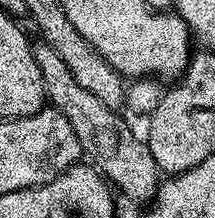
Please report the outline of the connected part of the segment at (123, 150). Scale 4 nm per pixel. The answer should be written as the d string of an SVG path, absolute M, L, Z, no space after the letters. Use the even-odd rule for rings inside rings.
M37 43L32 53L42 74L47 99L51 107L59 110L70 122L70 126L74 126L74 134L78 134L83 155L89 156L89 161L96 160L92 161L95 167L103 173L109 183L116 183L120 187L119 191L123 196L137 202L151 201L158 187L158 169L147 143L141 137L139 140L128 129L127 122L116 117L119 115L113 109L98 102L98 98L94 98L94 94L90 94L88 90L82 90L82 86L74 82L74 74L66 70L66 62L62 62L62 58L58 58L58 54L54 54L54 50L50 50L48 44Z

